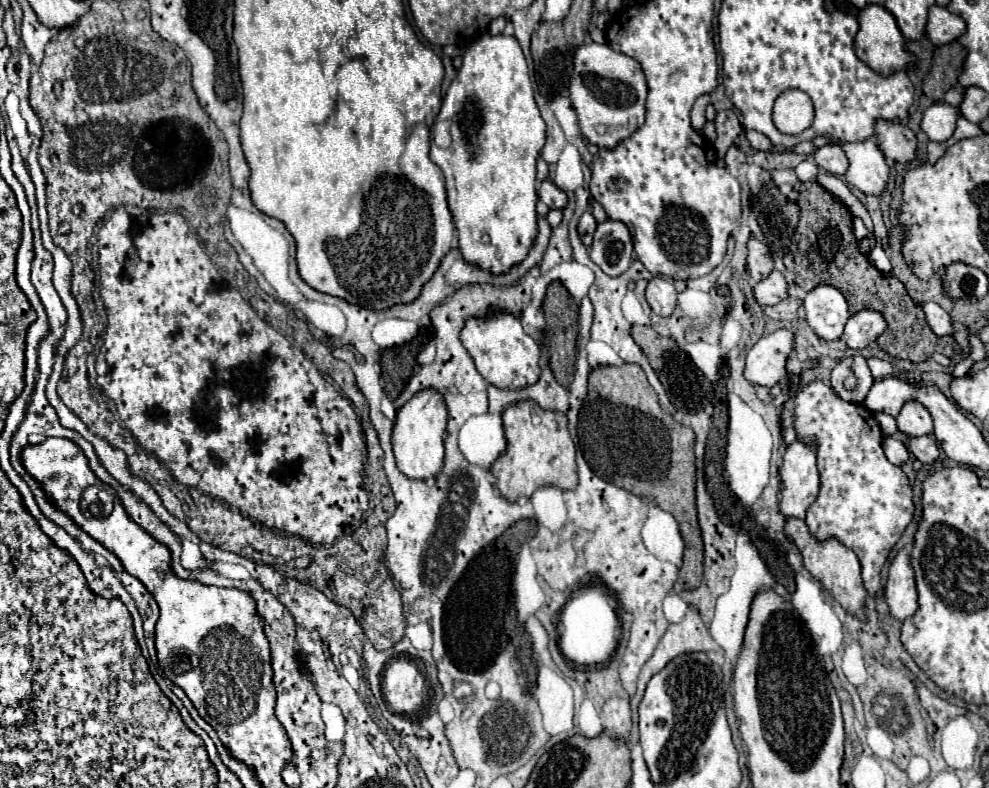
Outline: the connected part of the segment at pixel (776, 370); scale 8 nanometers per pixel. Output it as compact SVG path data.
M780 328L762 336L746 358L744 376L756 386L772 388L786 374L786 362L794 350L794 332Z

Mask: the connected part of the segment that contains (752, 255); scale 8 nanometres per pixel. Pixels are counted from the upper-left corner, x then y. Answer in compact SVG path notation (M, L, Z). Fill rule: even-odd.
M756 236L748 242L748 270L756 282L764 280L774 270L774 254Z

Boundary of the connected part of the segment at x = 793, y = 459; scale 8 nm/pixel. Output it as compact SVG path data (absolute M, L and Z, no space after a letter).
M796 440L788 446L786 454L784 454L784 464L780 468L780 478L782 478L782 484L784 484L784 490L782 490L782 512L790 518L804 518L806 516L806 510L808 506L816 500L818 492L820 492L820 478L818 478L818 468L816 468L816 442L802 442L802 440Z

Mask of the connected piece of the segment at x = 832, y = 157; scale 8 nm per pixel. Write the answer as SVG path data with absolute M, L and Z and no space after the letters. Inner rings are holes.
M822 146L816 150L814 160L820 168L834 176L842 176L848 170L848 158L846 152L840 146Z

